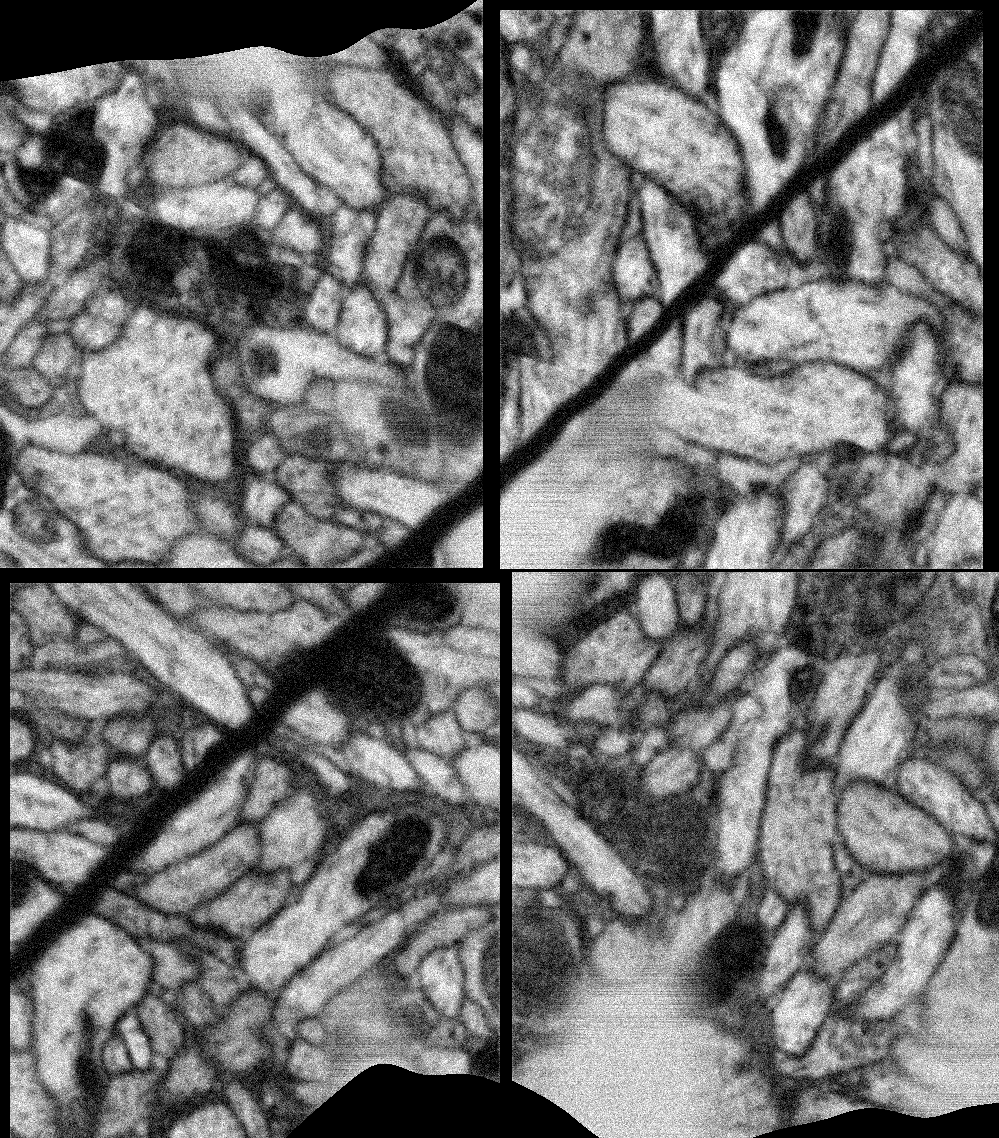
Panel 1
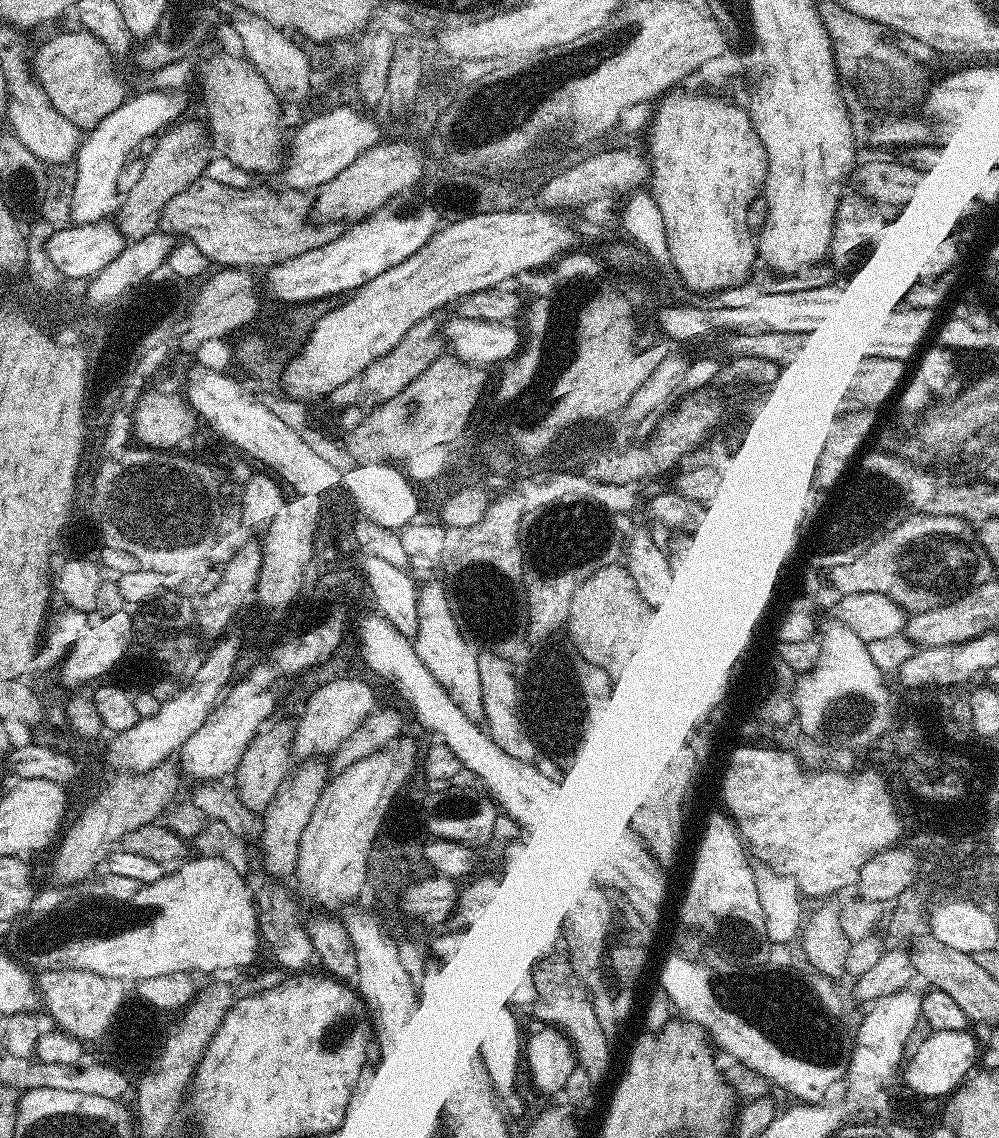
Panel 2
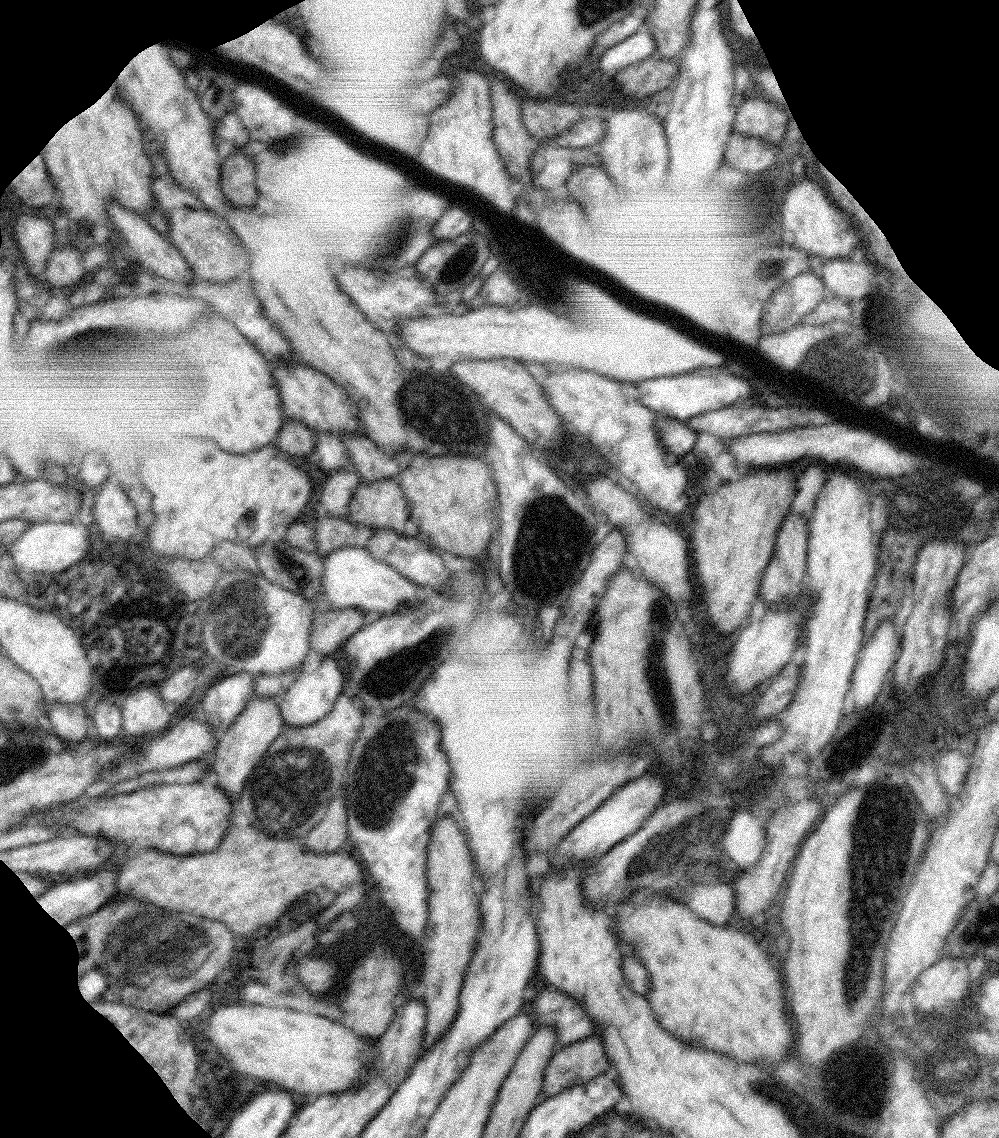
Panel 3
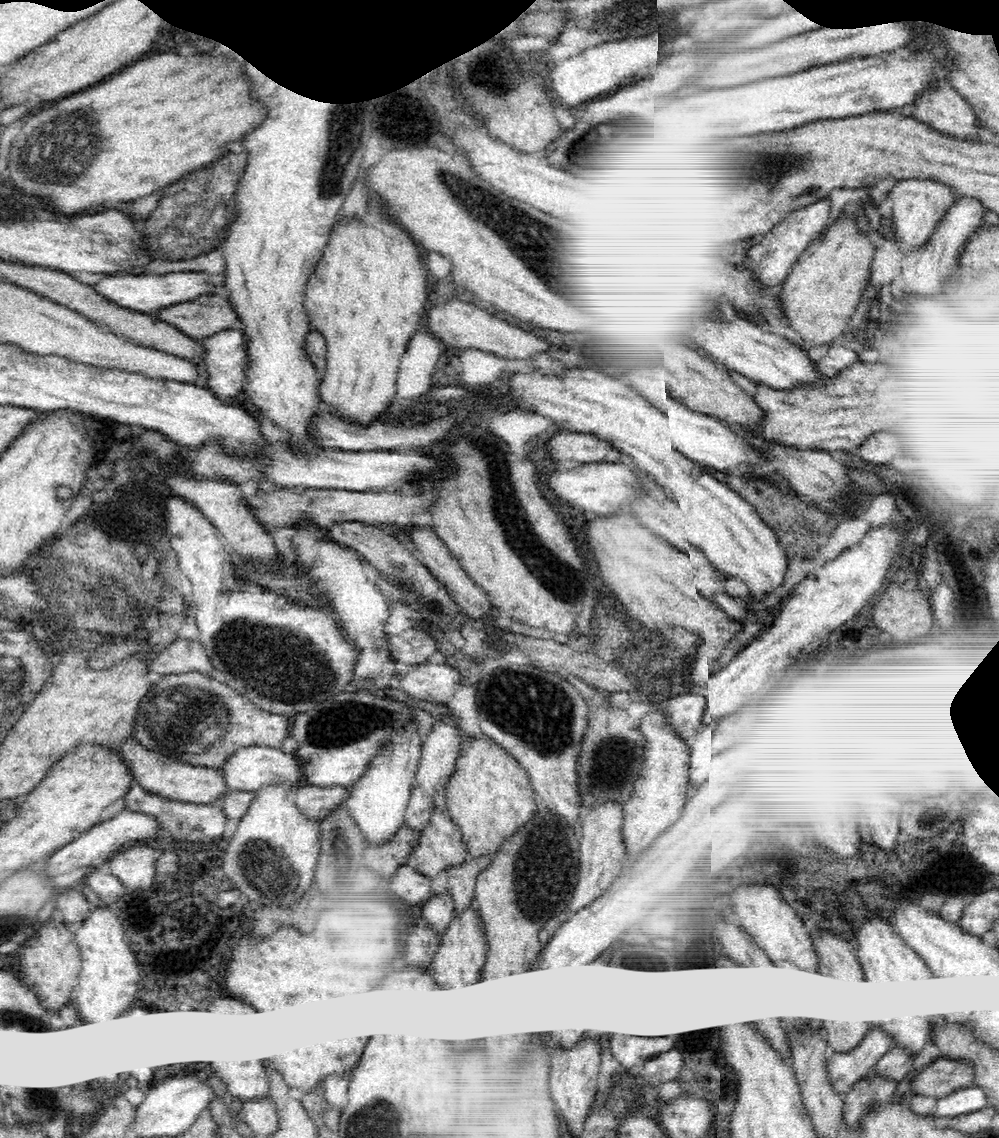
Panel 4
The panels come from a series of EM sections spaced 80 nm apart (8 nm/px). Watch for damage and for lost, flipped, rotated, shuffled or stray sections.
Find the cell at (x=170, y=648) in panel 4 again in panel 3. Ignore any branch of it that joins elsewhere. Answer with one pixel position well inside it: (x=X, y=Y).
(x=327, y=837)

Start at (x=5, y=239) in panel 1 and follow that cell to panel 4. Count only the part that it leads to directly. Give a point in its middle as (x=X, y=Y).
(x=168, y=1110)

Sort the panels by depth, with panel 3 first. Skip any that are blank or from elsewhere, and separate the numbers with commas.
3, 4, 2, 1

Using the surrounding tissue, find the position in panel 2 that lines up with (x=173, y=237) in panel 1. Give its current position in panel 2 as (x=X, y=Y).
(x=982, y=790)

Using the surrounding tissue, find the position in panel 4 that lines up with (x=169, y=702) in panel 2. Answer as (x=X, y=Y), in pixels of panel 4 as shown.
(x=925, y=902)

